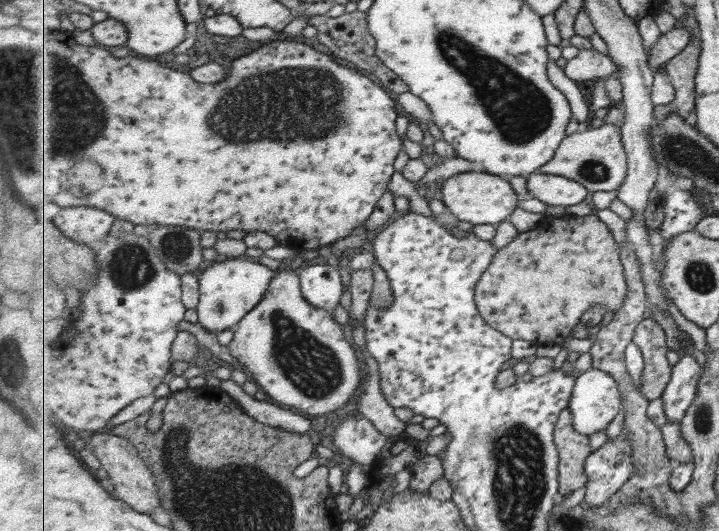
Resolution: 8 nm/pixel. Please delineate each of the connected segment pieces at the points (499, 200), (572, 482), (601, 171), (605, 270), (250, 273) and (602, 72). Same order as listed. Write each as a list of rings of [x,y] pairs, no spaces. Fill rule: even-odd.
[[[469,171],[448,178],[443,182],[440,197],[458,220],[464,220],[473,225],[498,225],[499,222],[507,220],[517,210],[517,202],[519,202],[516,189],[513,188],[508,178],[486,171]]]
[[[565,409],[557,422],[555,441],[560,449],[560,492],[571,494],[588,484],[586,460],[591,453],[589,436],[577,432],[573,412]]]
[[[604,123],[597,128],[583,127],[575,134],[568,134],[556,150],[556,155],[541,167],[539,172],[569,177],[585,185],[585,188],[593,193],[597,190],[605,192],[618,190],[628,178],[627,152],[624,147],[622,127]]]
[[[594,213],[584,217],[555,218],[543,228],[538,226],[529,232],[519,233],[511,244],[497,251],[488,270],[475,286],[477,310],[492,328],[515,340],[538,345],[561,346],[595,304],[603,304],[607,312],[617,315],[628,295],[628,276],[615,236]]]
[[[244,258],[211,263],[200,275],[200,300],[196,309],[199,323],[208,331],[217,333],[239,326],[245,316],[248,316],[268,295],[275,277],[276,272],[271,268]]]
[[[593,48],[579,49],[579,54],[564,65],[563,72],[573,82],[593,81],[600,76],[607,78],[615,75],[615,72],[618,72],[618,66],[610,55],[601,54]]]

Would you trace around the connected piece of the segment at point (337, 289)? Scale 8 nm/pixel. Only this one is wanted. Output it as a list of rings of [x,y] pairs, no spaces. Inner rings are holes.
[[[315,264],[300,272],[304,298],[317,309],[335,312],[344,296],[341,272],[326,264]]]

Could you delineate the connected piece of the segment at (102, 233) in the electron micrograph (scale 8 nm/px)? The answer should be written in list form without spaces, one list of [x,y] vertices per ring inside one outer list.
[[[91,206],[67,207],[56,216],[57,228],[81,245],[95,245],[111,232],[116,216]]]

